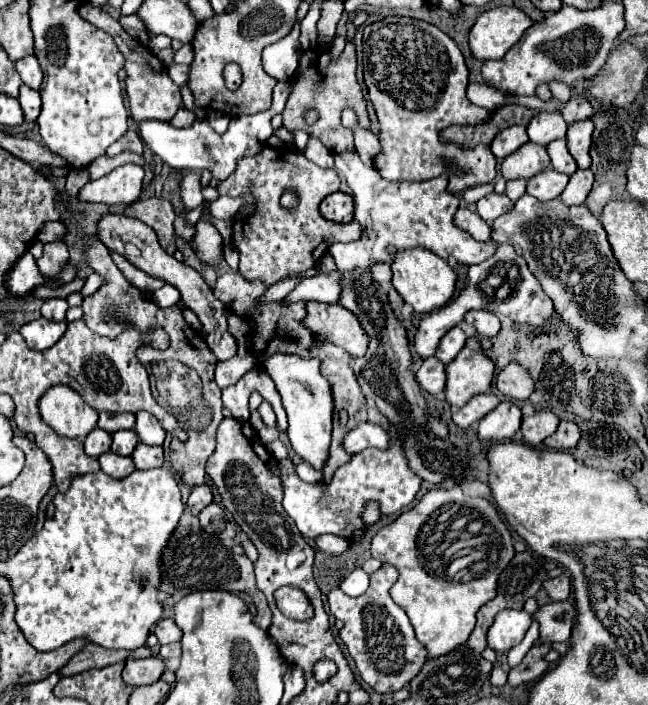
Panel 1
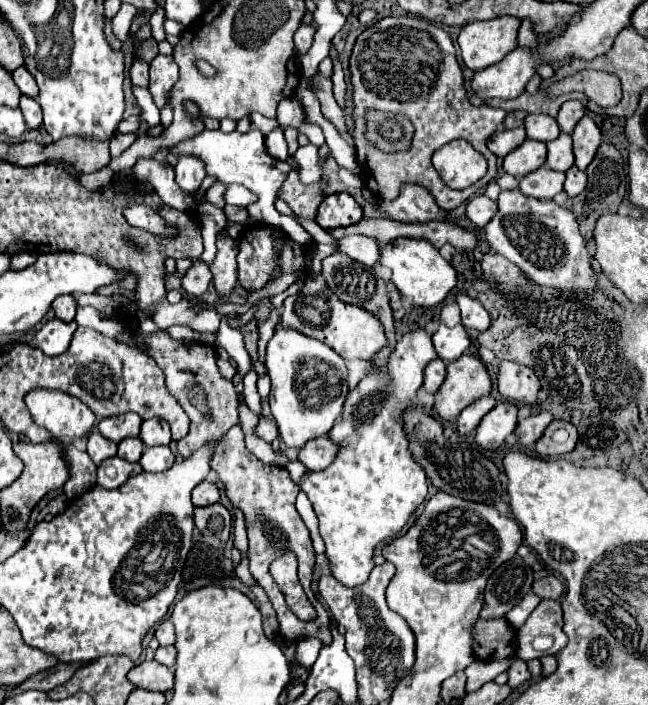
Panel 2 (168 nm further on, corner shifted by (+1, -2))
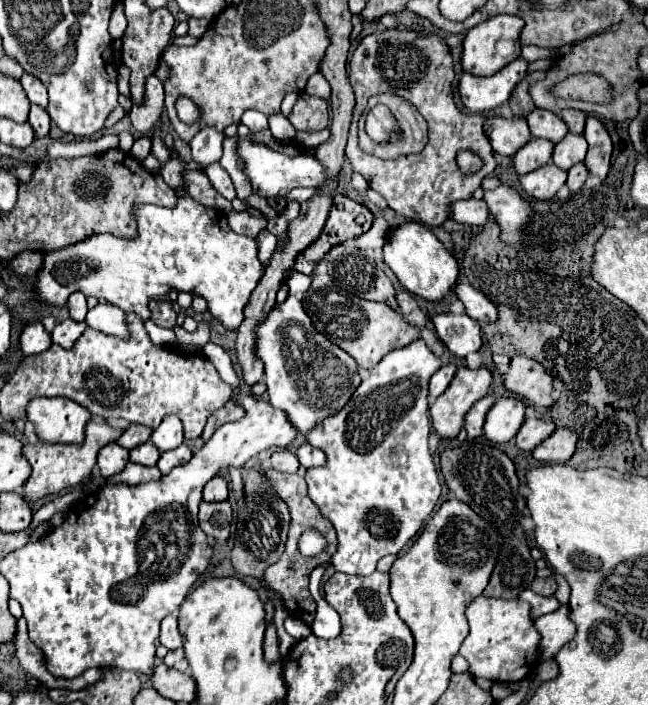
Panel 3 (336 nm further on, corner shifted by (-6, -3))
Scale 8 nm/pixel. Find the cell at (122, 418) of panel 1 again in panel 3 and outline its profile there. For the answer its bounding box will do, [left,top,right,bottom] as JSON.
[115,425,151,449]

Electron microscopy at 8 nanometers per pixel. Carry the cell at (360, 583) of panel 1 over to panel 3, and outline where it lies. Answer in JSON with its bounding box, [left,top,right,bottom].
[305,339,443,577]

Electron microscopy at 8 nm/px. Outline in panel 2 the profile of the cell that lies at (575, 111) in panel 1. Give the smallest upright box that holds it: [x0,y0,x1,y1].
[556,100,586,134]

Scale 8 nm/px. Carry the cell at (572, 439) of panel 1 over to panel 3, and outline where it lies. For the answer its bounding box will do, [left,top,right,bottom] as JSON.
[533,427,577,463]

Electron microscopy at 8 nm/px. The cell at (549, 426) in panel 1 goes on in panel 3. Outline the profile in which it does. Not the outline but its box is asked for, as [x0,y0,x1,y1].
[517,418,555,451]

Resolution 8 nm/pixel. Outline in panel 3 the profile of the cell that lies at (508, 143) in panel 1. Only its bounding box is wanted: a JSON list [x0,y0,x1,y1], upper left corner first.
[485,117,531,157]

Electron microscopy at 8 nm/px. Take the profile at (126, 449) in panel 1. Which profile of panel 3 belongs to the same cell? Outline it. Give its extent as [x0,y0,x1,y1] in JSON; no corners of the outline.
[131,441,159,465]

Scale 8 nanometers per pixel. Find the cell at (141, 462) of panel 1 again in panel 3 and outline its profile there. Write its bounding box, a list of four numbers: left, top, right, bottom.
[157,445,193,475]

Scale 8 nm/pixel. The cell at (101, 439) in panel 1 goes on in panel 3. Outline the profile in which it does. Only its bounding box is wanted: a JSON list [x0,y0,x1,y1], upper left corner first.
[99,443,129,477]

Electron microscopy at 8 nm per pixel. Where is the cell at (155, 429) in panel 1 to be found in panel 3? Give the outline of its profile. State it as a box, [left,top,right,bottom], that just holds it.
[149,415,183,451]

